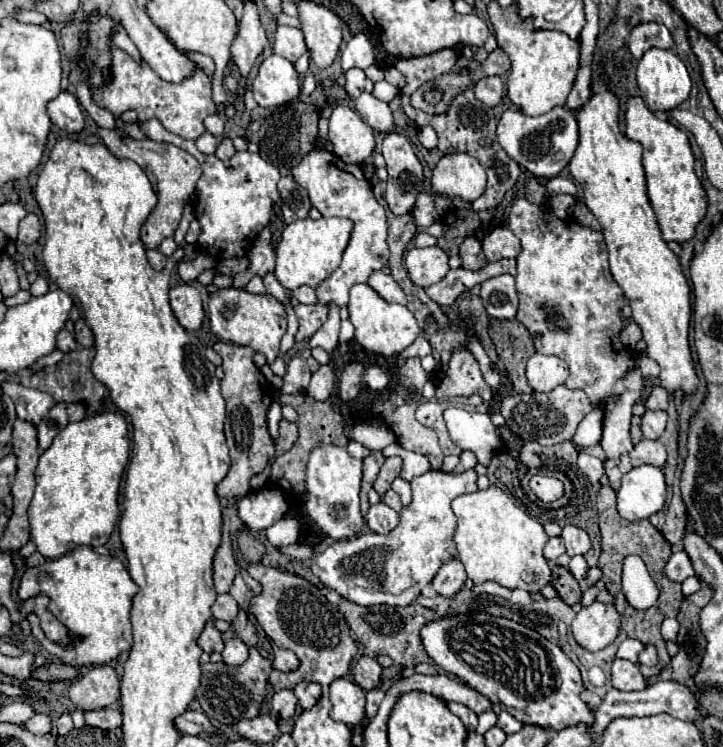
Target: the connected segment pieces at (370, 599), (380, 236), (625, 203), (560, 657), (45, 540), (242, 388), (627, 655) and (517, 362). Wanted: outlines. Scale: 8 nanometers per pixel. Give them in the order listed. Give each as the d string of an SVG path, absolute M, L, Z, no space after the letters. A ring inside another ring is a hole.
M471 468L461 474L447 474L439 470L429 470L423 476L417 476L411 480L413 498L411 504L403 506L399 510L399 524L389 534L375 534L365 532L349 540L337 540L329 544L321 554L315 554L311 560L311 572L329 588L339 592L349 602L355 602L359 606L371 606L371 604L395 604L395 606L407 606L411 604L421 590L431 584L439 568L457 556L455 548L455 514L451 510L453 498L477 492L477 472Z
M317 148L311 150L307 156L303 156L303 160L295 168L291 168L291 176L299 186L303 186L309 192L311 204L323 216L341 216L353 222L353 232L343 252L343 260L339 268L317 288L317 298L321 304L335 302L339 306L345 306L349 302L351 286L365 282L371 276L371 272L385 268L389 262L389 248L385 242L387 240L385 210L375 200L371 182L367 180L363 168L357 164L345 164L333 152L317 150Z
M599 78L593 84L593 98L579 110L577 122L579 122L579 146L569 162L569 170L573 180L583 188L585 204L595 214L603 228L605 244L609 250L609 266L615 282L621 286L623 294L629 300L629 306L633 310L633 322L641 328L643 340L647 342L647 356L653 358L661 372L659 382L669 392L675 394L677 390L683 396L691 396L699 388L699 378L695 372L695 364L689 350L689 322L691 322L691 290L689 282L683 276L679 258L673 254L673 250L667 246L667 242L661 236L661 230L657 226L657 218L653 214L653 208L647 198L647 184L645 184L645 172L641 164L641 144L631 142L625 138L619 130L619 98L611 94L607 88L607 78Z
M459 614L429 622L421 638L439 668L455 674L523 724L563 730L575 724L591 726L595 720L591 708L581 700L585 686L579 668L557 644L523 624L489 614Z
M101 412L63 428L53 444L39 456L35 494L29 506L31 538L45 558L59 558L77 546L101 546L109 540L119 518L119 484L129 462L129 428L121 412Z
M215 342L213 350L223 358L225 376L221 380L221 394L227 402L227 418L225 418L225 436L227 446L231 450L231 468L229 474L219 482L217 496L219 498L237 498L249 492L249 480L263 472L269 458L275 456L275 444L267 430L267 408L273 402L273 386L267 384L265 376L253 362L255 352L247 346Z
M627 638L627 640L619 646L619 650L617 650L617 658L625 658L625 660L629 660L629 662L637 662L637 656L639 656L641 650L643 650L643 642L639 642L639 640L635 640L635 638Z
M491 318L489 336L497 348L501 362L511 378L513 392L532 394L525 374L527 360L535 354L531 334L519 324L519 320L498 320Z

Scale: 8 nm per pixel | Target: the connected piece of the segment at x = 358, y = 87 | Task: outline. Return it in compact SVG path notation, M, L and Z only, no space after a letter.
M349 68L345 72L345 90L351 98L357 98L361 92L371 92L373 90L373 82L365 76L365 72L361 68Z

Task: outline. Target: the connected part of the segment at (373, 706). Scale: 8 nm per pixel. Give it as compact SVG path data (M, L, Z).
M373 688L367 692L367 716L369 718L373 718L377 714L377 708L381 704L383 696L385 696L385 692L381 688Z

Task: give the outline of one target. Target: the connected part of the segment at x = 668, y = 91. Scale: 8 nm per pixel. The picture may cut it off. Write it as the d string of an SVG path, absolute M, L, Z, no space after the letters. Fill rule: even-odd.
M661 48L647 50L645 56L639 60L637 84L651 112L657 112L657 110L669 112L677 108L681 102L685 102L691 92L691 78L689 78L685 64L679 60L679 56L673 50L661 50Z

